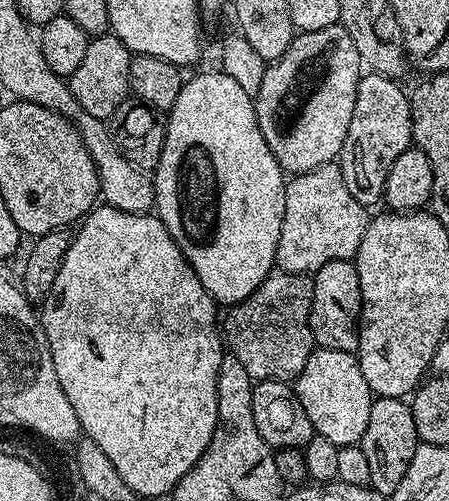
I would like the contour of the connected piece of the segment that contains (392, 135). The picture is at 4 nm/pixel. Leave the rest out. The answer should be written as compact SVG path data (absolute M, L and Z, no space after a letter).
M376 73L362 74L359 89L355 93L355 109L351 112L351 125L347 125L347 141L343 141L343 149L339 156L339 166L343 173L343 181L347 181L347 190L351 197L359 201L367 209L373 209L376 203L382 202L387 185L387 173L391 173L391 165L413 143L413 118L407 91L396 79Z

